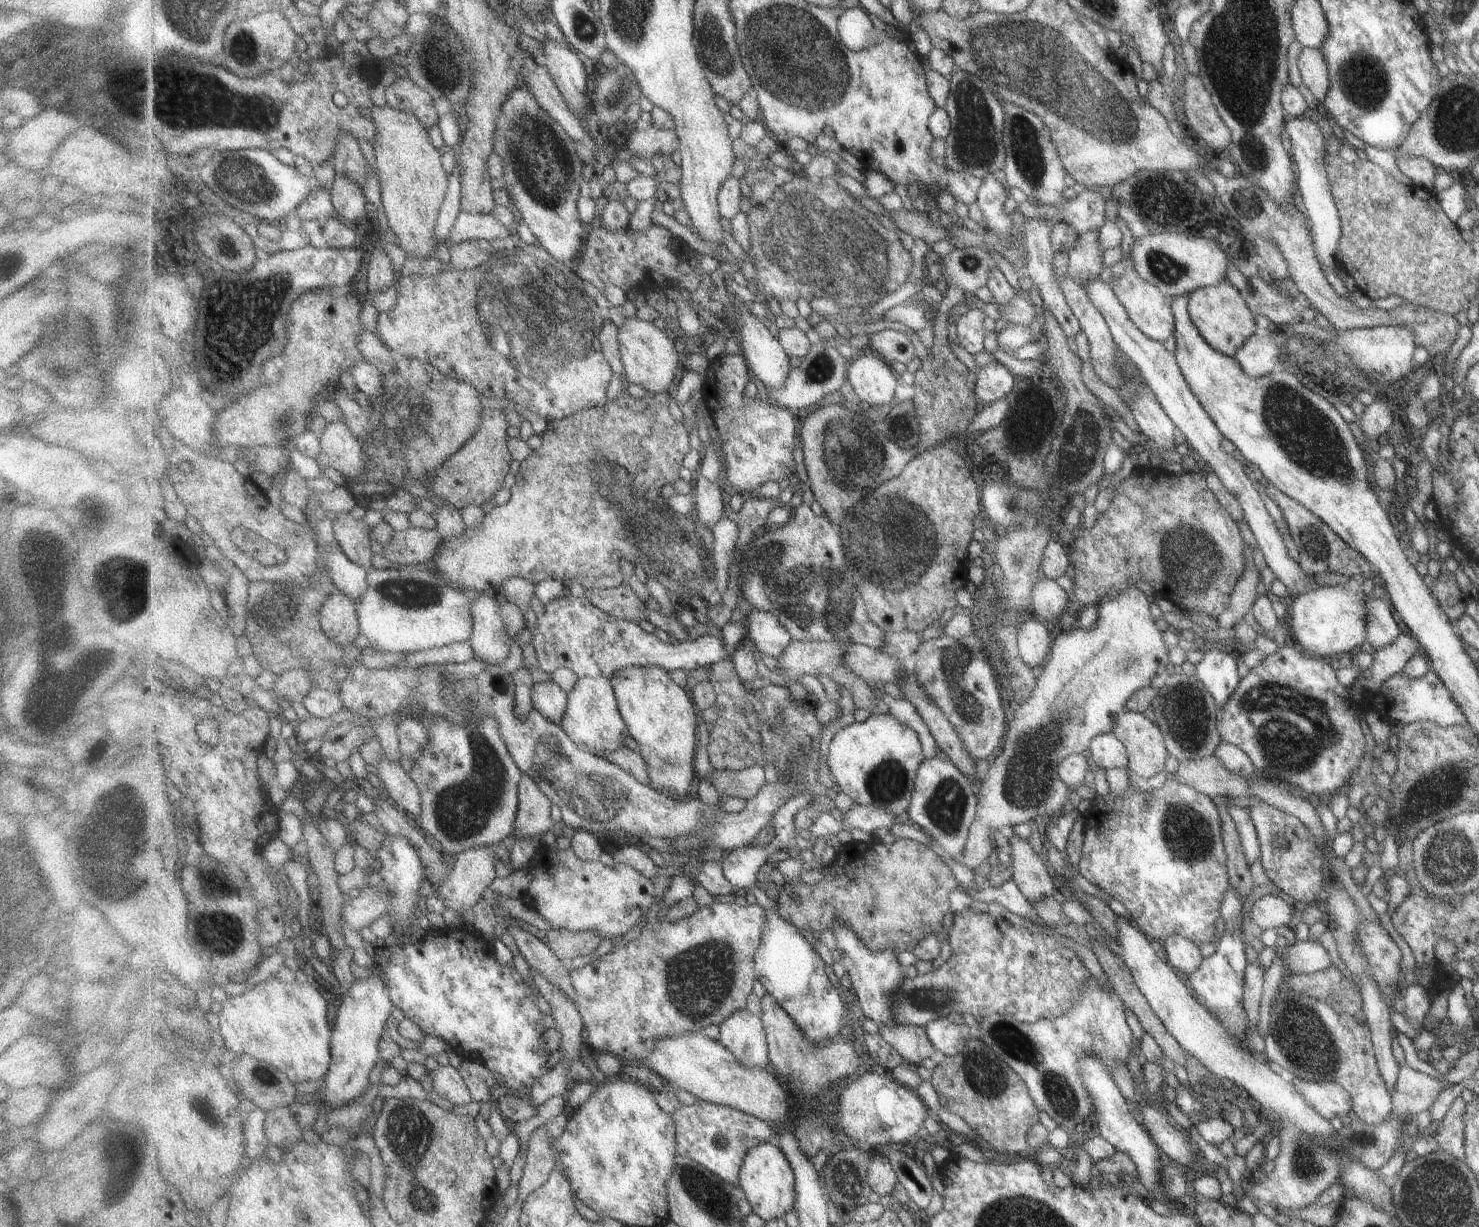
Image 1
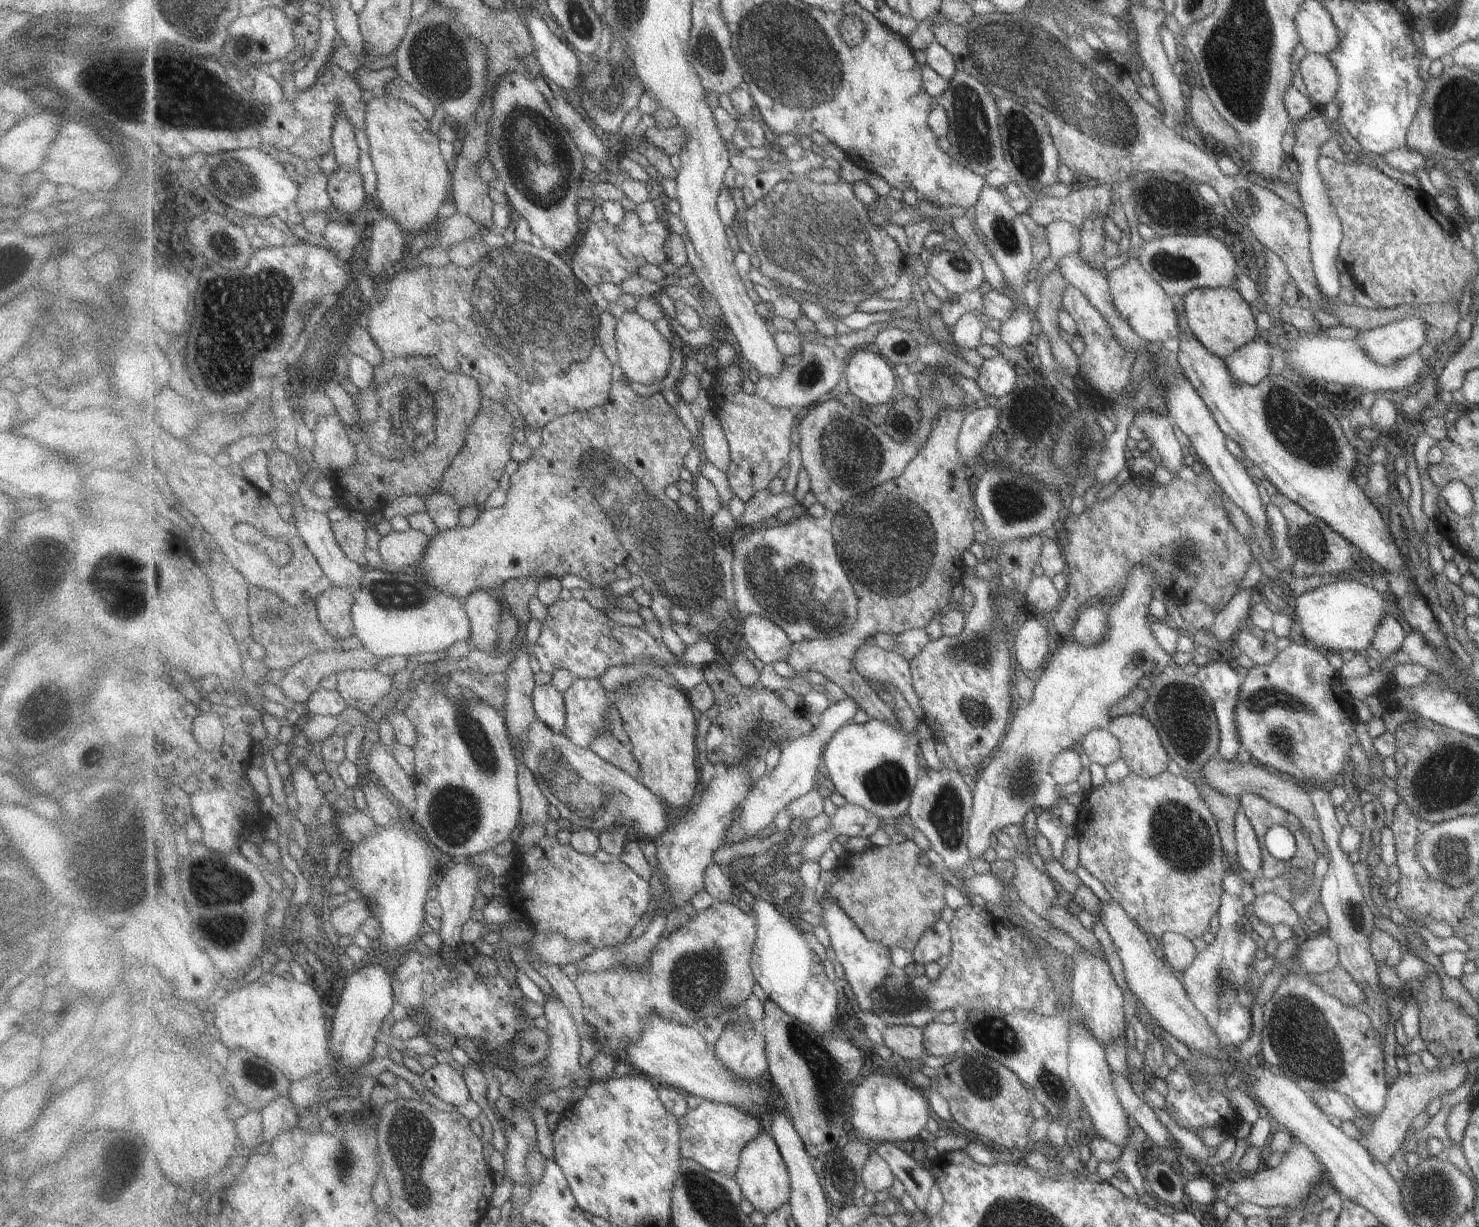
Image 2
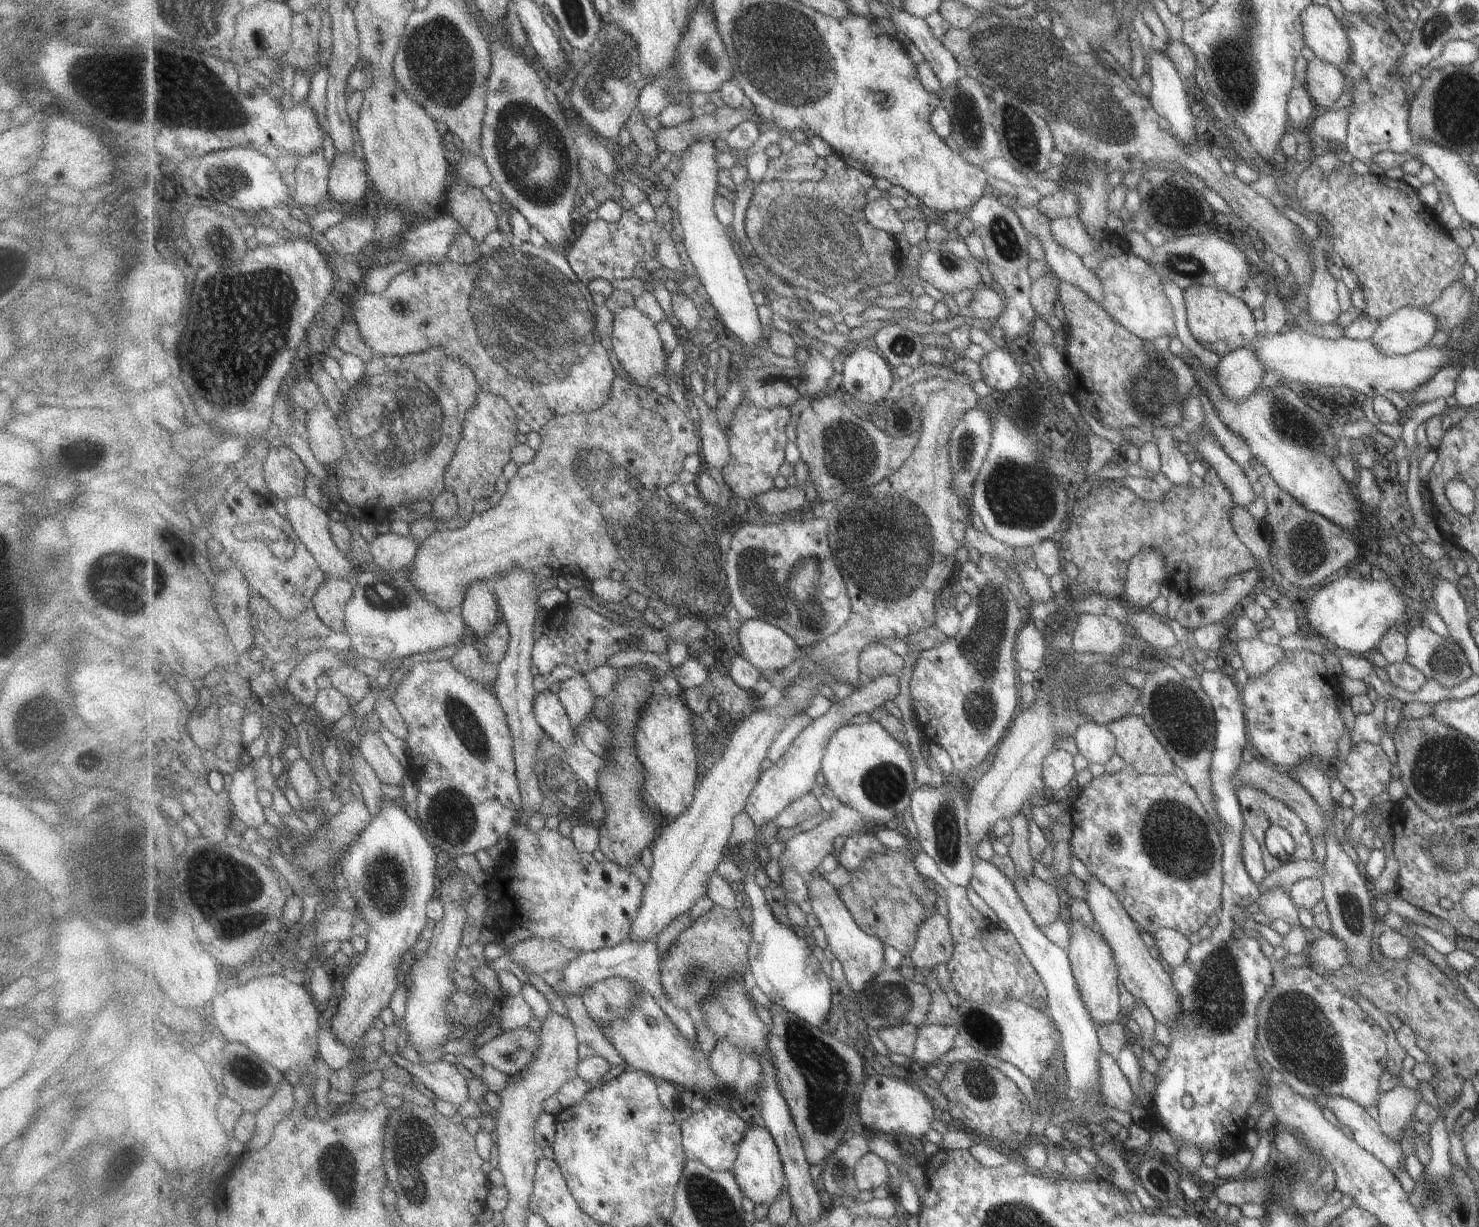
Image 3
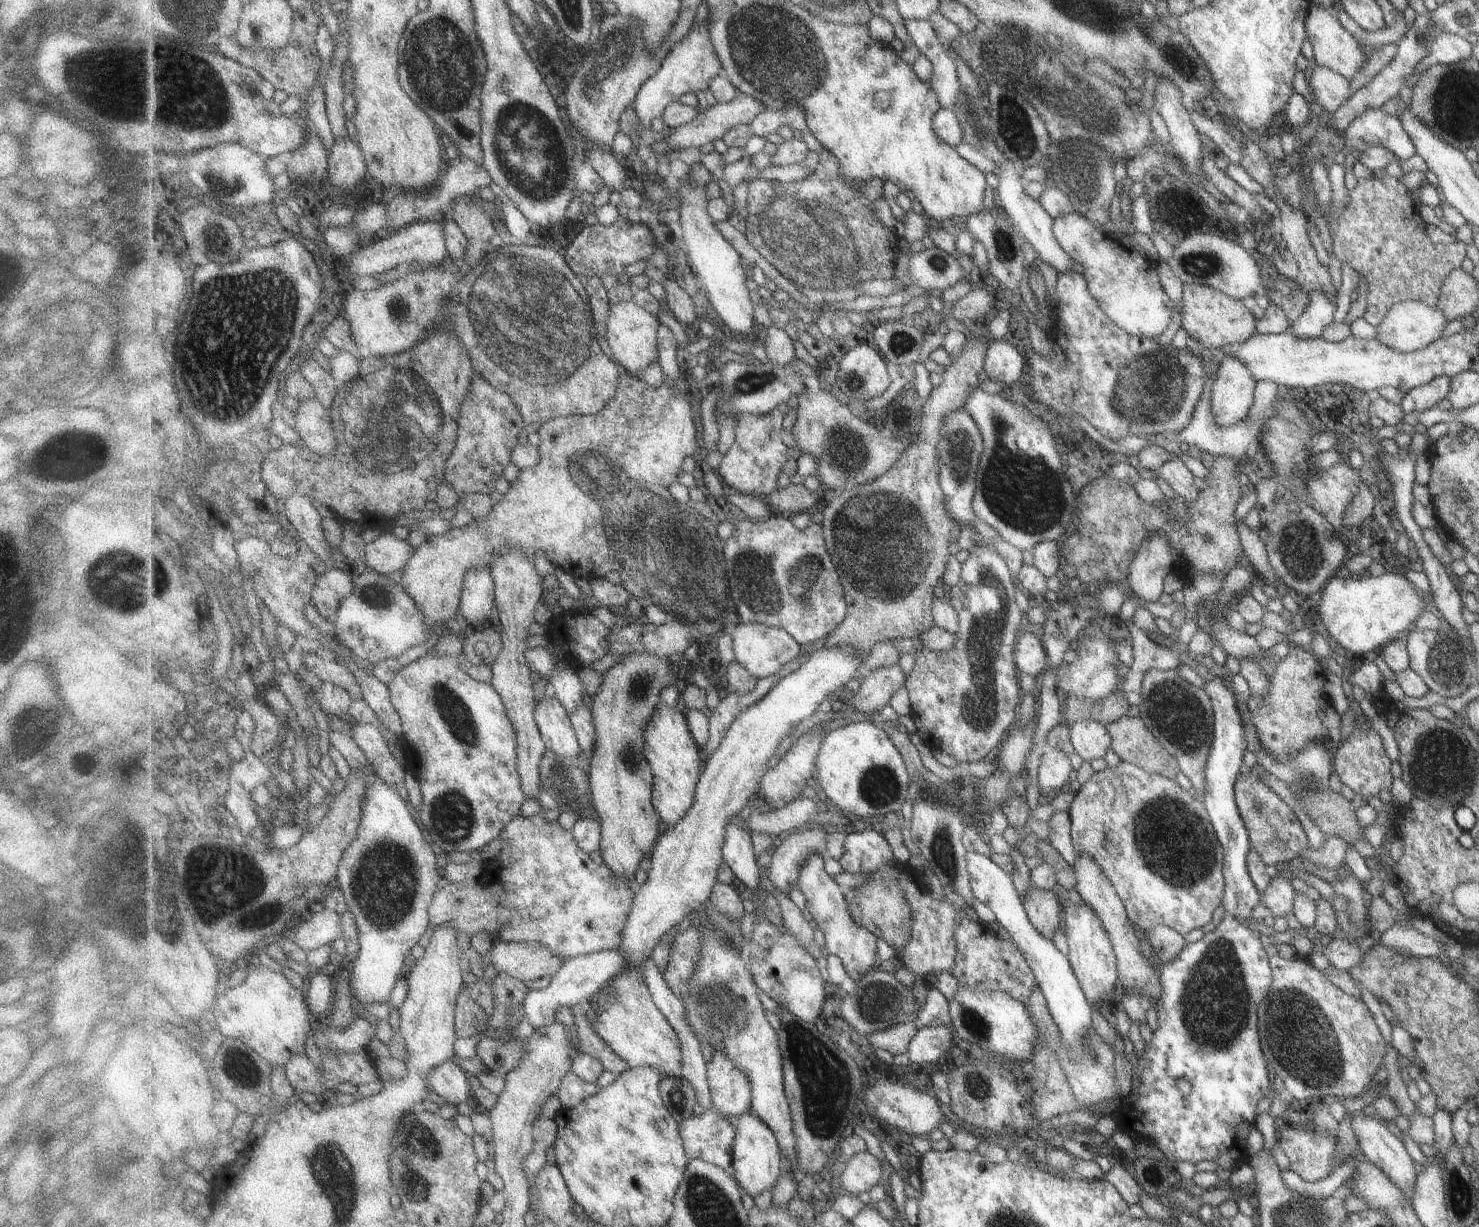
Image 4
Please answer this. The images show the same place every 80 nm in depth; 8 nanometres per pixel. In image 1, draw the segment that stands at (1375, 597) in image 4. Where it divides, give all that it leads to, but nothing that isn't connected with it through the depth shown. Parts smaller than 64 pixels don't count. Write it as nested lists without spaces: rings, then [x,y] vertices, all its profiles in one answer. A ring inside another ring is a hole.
[[[1350,585],[1321,586],[1309,592],[1299,593],[1291,602],[1290,622],[1287,639],[1301,646],[1305,652],[1326,659],[1338,658],[1339,656],[1358,650],[1365,640],[1365,598],[1369,595],[1362,592],[1360,587]]]

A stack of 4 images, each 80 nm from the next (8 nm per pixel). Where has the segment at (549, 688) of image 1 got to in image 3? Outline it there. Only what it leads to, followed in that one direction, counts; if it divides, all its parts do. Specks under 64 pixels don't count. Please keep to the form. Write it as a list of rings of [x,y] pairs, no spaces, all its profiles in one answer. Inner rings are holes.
[[[546,689],[536,694],[534,715],[539,726],[556,743],[570,747],[576,741],[575,728],[571,724],[566,706],[552,690]]]

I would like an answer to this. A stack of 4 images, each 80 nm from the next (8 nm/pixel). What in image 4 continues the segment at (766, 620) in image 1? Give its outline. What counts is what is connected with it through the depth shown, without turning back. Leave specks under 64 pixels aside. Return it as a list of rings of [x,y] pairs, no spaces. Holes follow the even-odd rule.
[[[741,622],[731,634],[735,661],[739,661],[758,680],[775,674],[801,654],[801,644],[786,630],[765,623]]]

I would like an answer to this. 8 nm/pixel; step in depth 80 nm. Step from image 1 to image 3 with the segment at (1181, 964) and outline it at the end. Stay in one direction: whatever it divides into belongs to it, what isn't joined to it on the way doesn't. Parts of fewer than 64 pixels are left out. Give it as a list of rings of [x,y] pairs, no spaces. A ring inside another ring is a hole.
[[[1157,929],[1151,936],[1165,967],[1172,969],[1185,962],[1191,945],[1187,937],[1173,929]]]

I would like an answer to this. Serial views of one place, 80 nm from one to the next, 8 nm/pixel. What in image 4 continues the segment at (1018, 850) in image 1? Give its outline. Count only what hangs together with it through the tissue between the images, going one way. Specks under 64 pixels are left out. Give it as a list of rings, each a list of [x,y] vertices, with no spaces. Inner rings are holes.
[[[1030,885],[1024,896],[1024,905],[1032,923],[1049,940],[1058,928],[1061,906],[1051,889],[1040,889]]]

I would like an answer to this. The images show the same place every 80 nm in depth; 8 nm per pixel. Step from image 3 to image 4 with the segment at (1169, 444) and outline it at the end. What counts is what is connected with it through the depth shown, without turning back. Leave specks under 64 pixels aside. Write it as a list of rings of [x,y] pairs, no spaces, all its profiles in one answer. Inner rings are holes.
[[[1178,456],[1166,460],[1155,473],[1169,484],[1175,496],[1184,504],[1192,503],[1197,498],[1198,490],[1193,484],[1193,476]]]

